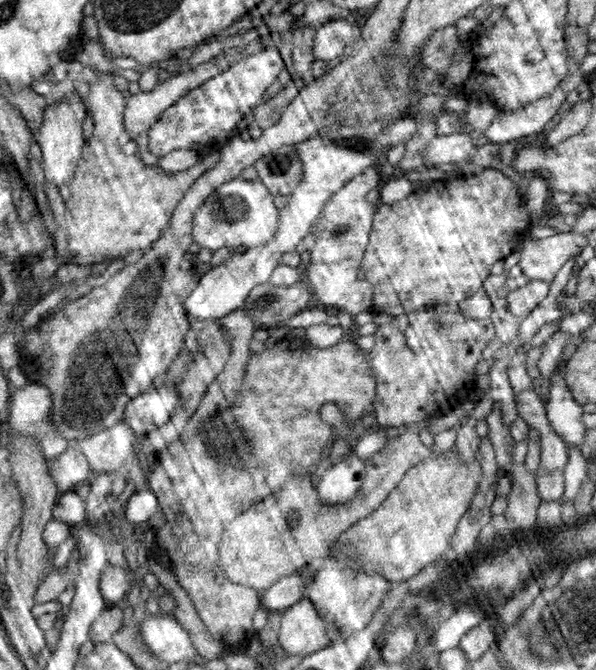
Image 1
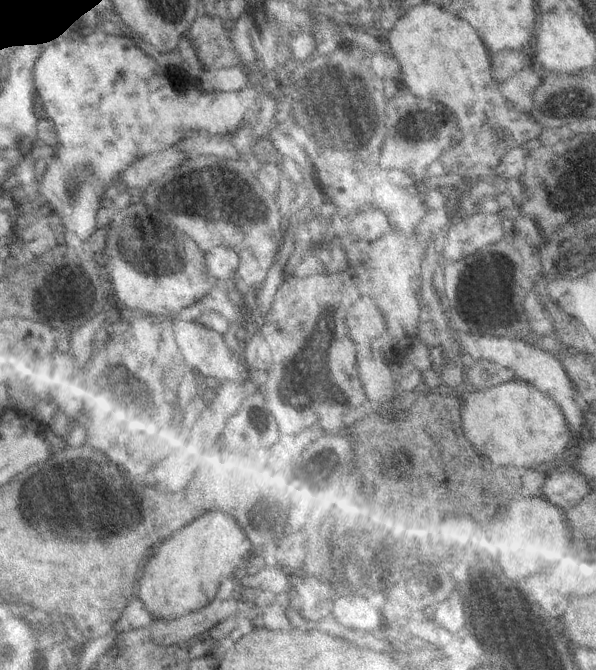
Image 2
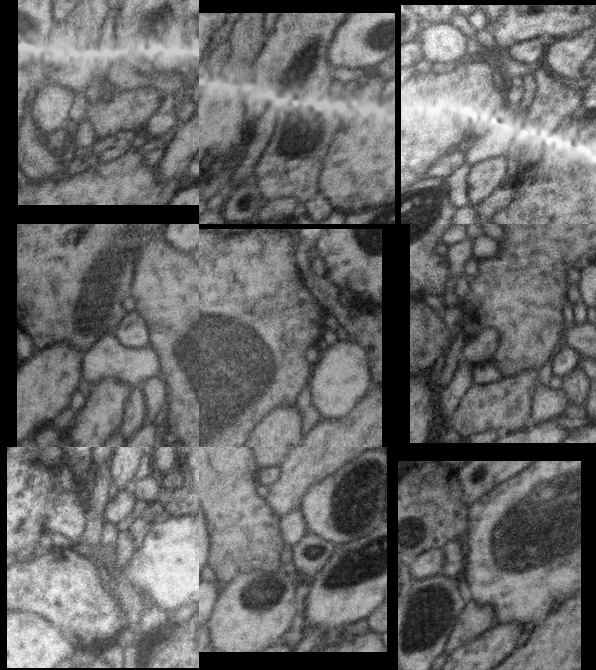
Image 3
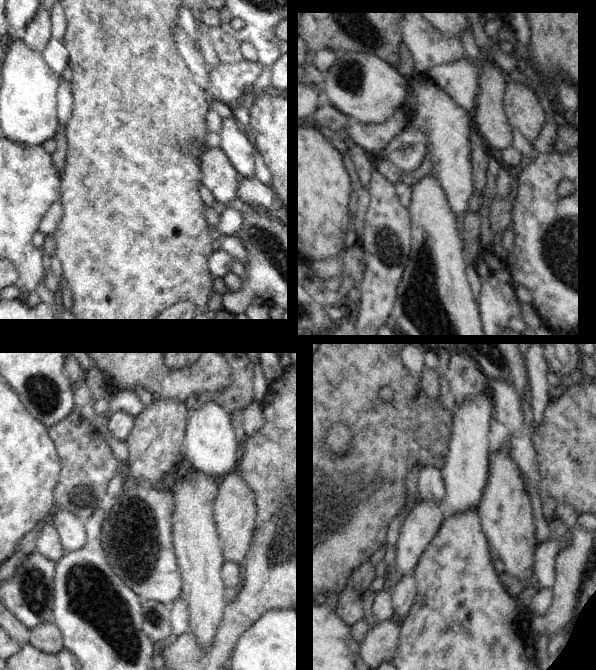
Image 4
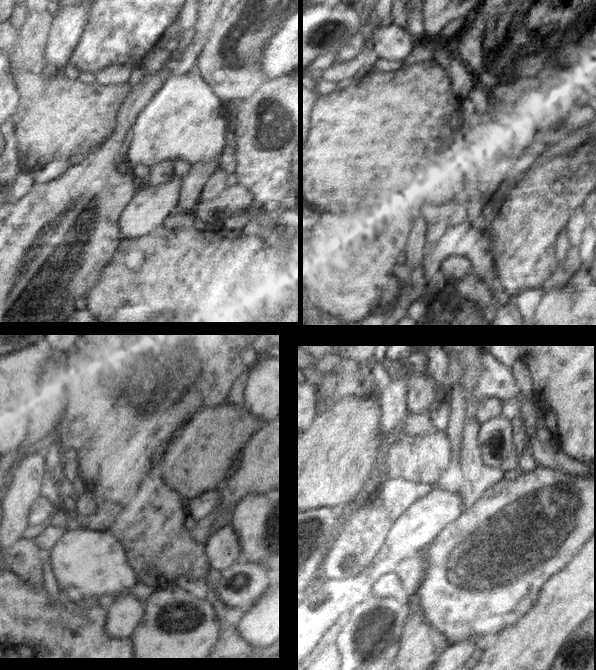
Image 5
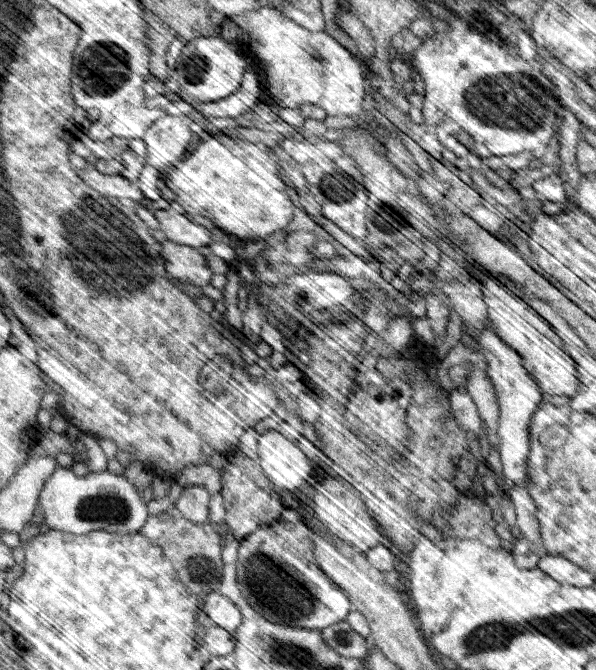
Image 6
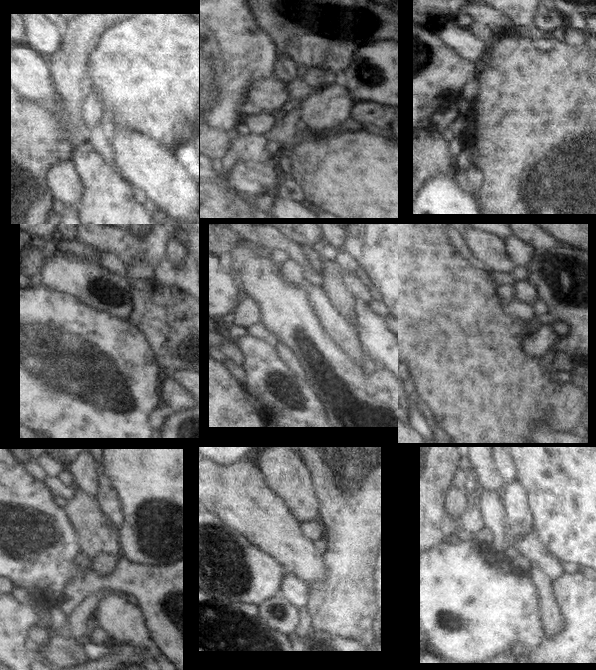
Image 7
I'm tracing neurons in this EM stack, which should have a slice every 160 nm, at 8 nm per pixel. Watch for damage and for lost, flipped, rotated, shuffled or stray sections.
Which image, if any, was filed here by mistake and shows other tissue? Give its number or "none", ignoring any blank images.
2

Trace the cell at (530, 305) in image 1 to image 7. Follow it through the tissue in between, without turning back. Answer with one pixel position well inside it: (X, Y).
(491, 248)

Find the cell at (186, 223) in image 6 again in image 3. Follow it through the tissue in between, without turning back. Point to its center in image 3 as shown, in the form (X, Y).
(499, 141)

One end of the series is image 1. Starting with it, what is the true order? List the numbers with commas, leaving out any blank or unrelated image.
1, 5, 3, 7, 4, 6

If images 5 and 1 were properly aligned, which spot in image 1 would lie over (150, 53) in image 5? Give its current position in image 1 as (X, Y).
(217, 150)

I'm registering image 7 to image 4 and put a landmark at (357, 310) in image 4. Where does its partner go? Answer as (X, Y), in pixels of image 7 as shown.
(515, 28)

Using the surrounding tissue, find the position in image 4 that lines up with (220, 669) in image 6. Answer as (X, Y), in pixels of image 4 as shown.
(41, 583)

